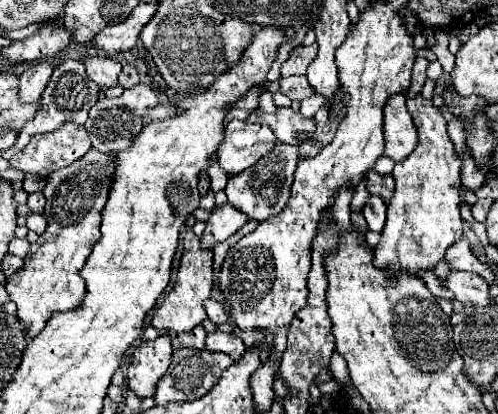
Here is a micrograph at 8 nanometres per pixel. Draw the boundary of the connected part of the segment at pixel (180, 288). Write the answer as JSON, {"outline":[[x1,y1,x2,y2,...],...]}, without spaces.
{"outline":[[187,227,185,237,183,237,183,255,181,255,181,263,179,263,179,271,177,271,177,281,175,281,171,293,153,311,151,325,155,329,159,329,159,333,189,331,195,325,199,325,203,319,207,319,203,301,211,295,211,283,213,283,213,251,203,249,199,237,191,231,191,227]]}

